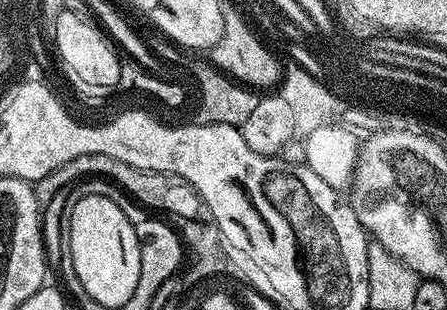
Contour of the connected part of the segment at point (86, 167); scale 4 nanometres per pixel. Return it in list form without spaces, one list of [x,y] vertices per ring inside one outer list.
[[[81,154],[81,158],[73,158],[57,170],[45,174],[45,178],[34,181],[33,187],[35,197],[41,206],[51,204],[70,184],[75,184],[78,180],[83,180],[86,176],[100,176],[103,180],[108,180],[111,184],[116,184],[123,192],[128,192],[128,197],[132,201],[143,198],[144,202],[149,202],[149,210],[154,210],[156,206],[169,206],[173,210],[179,210],[183,214],[197,214],[197,220],[202,221],[208,215],[207,207],[203,205],[203,199],[195,192],[195,187],[189,182],[185,182],[179,176],[171,176],[168,172],[154,172],[153,170],[141,170],[137,166],[129,166],[112,156],[102,156],[101,154]]]

